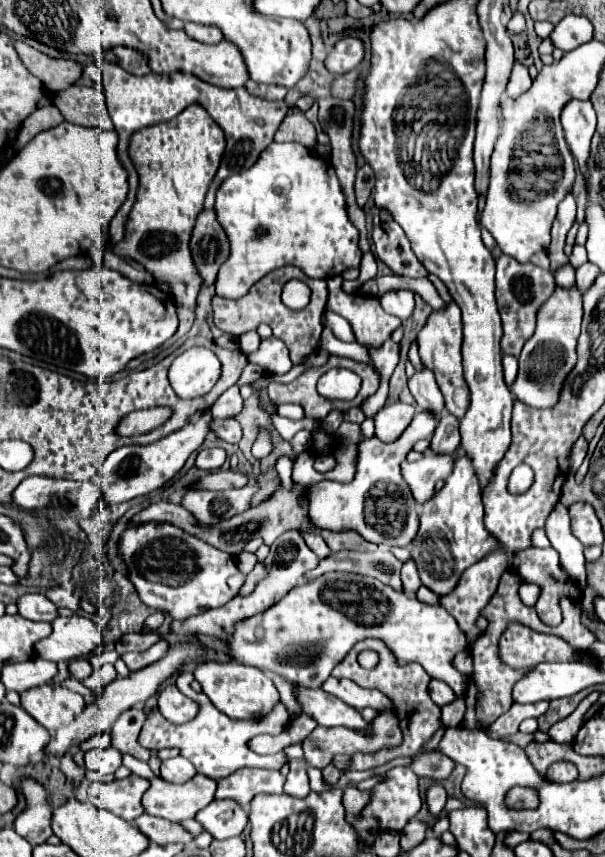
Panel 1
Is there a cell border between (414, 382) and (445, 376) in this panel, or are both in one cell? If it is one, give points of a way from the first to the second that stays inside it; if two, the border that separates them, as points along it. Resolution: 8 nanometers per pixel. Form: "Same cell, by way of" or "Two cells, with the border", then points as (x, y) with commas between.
Two cells, with the border (424, 367), (431, 370), (435, 376), (438, 388), (442, 391), (445, 400), (445, 411)

